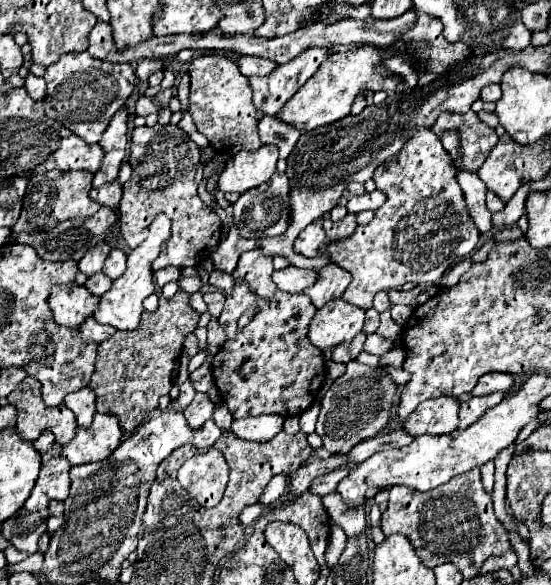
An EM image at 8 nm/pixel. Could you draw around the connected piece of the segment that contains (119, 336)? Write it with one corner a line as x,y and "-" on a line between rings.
179,290
171,300
159,298
159,308
155,312
143,312
139,328
125,330
125,332
119,330
111,338
101,342
99,350
97,350
95,372
93,372
91,382
89,382
89,388
97,396
97,412
115,414
119,418
121,428
127,432
141,426
145,422
147,414
157,408
159,398
163,394
169,394
169,390
173,386
171,374
175,368
175,360
181,356
185,336
197,328
197,320
199,320
199,314
189,306
189,294

